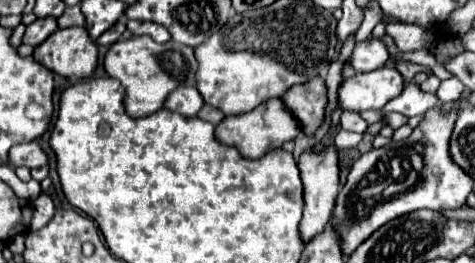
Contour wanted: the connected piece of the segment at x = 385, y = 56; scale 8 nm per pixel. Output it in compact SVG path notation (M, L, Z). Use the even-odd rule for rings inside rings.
M371 38L371 40L365 40L355 46L355 50L351 54L351 66L357 72L371 72L371 70L385 66L389 58L391 56L389 56L385 42Z

